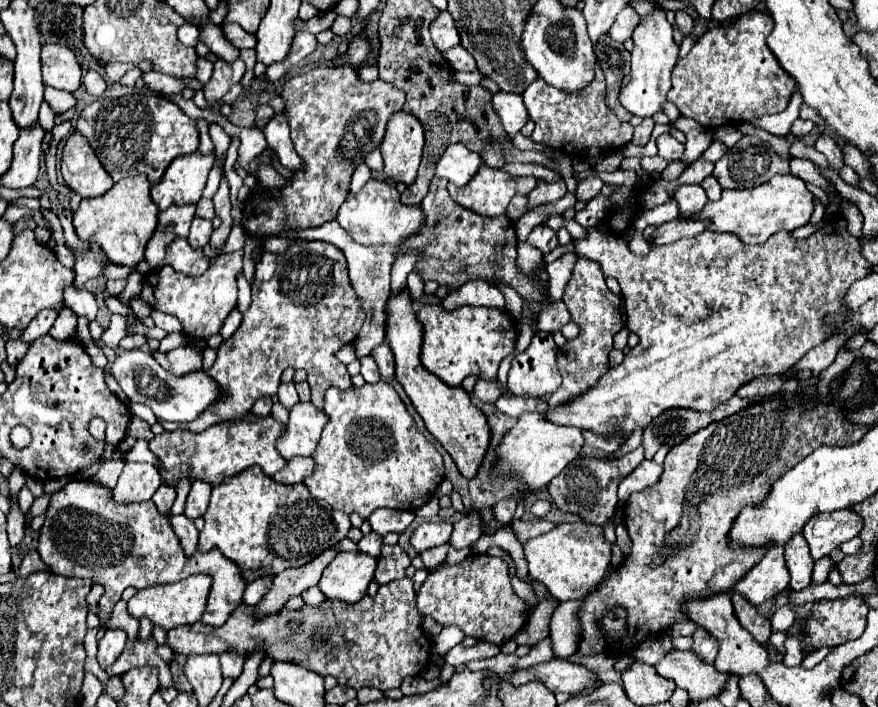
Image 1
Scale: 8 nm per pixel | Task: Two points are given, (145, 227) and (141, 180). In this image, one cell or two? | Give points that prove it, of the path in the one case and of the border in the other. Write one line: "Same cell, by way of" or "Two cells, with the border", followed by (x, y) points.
Same cell, by way of (140, 204)

